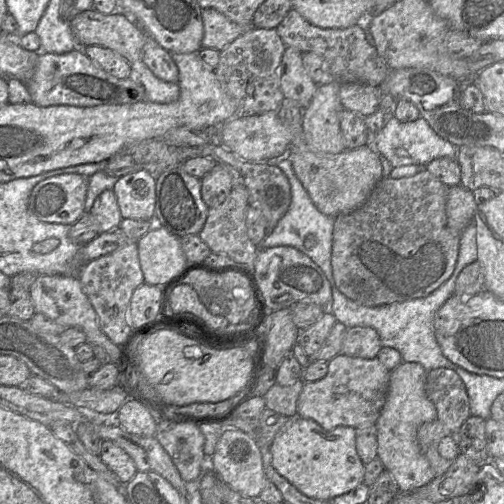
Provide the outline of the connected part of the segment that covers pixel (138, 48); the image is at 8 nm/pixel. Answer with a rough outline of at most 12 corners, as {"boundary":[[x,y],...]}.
{"boundary":[[120,9],[72,18],[82,47],[142,61],[146,33]]}

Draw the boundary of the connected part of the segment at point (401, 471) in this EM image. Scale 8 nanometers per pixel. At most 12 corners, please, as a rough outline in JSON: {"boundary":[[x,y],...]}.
{"boundary":[[391,370],[375,423],[377,456],[400,493],[434,478],[417,441],[437,417],[427,370]]}

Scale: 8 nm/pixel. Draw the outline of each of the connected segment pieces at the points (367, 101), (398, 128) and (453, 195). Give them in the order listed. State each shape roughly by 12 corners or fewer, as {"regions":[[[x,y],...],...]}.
{"regions":[[[339,84],[344,109],[362,117],[379,106],[379,88]],[[422,117],[391,118],[377,132],[377,151],[393,168],[425,167],[458,148]],[[460,184],[448,187],[447,223],[462,232],[473,221],[477,205]]]}

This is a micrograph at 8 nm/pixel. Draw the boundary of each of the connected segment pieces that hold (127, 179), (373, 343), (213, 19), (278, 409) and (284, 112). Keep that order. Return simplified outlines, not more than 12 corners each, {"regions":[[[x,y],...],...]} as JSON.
{"regions":[[[140,170],[113,187],[123,219],[154,222],[156,176]],[[371,327],[347,328],[341,353],[377,357],[382,344]],[[202,9],[202,48],[222,51],[253,25]],[[304,383],[274,384],[264,396],[266,408],[298,417],[297,401]],[[304,108],[277,111],[291,133],[288,158],[321,213],[358,209],[383,178],[366,145],[335,155],[312,150]]]}

